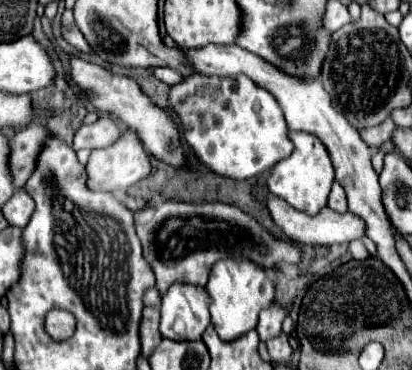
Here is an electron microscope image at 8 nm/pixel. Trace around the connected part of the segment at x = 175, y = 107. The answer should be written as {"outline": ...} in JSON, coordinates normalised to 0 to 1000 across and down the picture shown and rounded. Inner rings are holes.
{"outline":[[[454,203],[439,224],[415,230],[410,295],[439,332],[449,386],[522,473],[570,489],[609,484],[711,414],[677,278],[648,241],[619,230],[595,203]]]}

